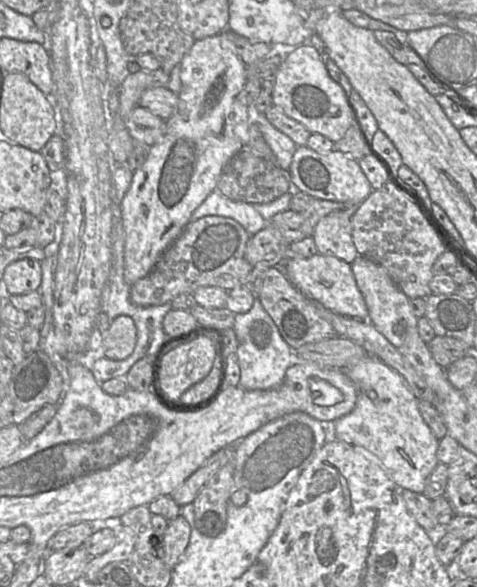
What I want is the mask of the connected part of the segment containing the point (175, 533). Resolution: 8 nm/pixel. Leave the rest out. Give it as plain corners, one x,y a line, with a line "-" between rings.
182,515
169,521
162,536
162,557
172,570
184,554
189,544
190,534
190,525

